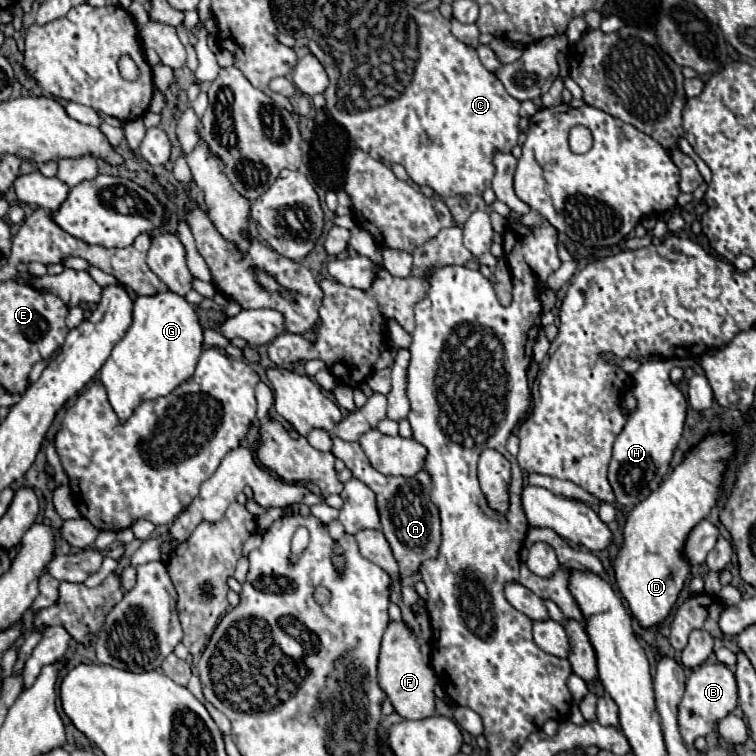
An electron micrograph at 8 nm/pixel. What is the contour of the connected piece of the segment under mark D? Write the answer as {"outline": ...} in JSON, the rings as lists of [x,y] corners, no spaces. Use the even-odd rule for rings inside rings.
{"outline":[[[706,436],[680,466],[646,500],[634,506],[624,526],[624,546],[614,562],[616,582],[640,626],[662,622],[674,606],[686,578],[688,562],[680,556],[688,532],[708,516],[720,496],[726,462],[734,454],[732,436]]]}

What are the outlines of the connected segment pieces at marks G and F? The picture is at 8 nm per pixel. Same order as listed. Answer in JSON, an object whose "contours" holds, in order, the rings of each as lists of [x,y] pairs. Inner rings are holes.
{"contours":[[[[174,292],[136,298],[134,322],[124,338],[114,344],[110,358],[100,370],[100,382],[118,420],[126,422],[140,402],[166,396],[186,382],[194,374],[200,354],[202,328],[192,304]]],[[[390,622],[384,632],[378,658],[378,684],[390,698],[394,712],[400,714],[402,718],[420,720],[436,714],[436,700],[434,700],[436,674],[424,662],[416,638],[410,634],[410,628],[404,622]]]]}

